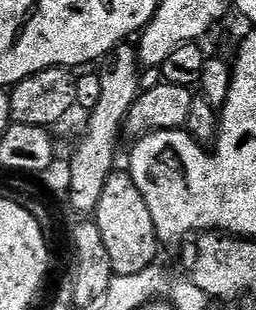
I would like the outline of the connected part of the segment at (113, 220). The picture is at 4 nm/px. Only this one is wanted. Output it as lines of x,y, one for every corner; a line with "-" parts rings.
115,171
108,175
92,217
100,227
104,248
108,250
108,259
112,259
115,274
137,275
144,271
144,267
159,260
160,242
152,223
152,211
148,211
148,203
144,203
144,195
140,195
140,187
136,187
129,172

